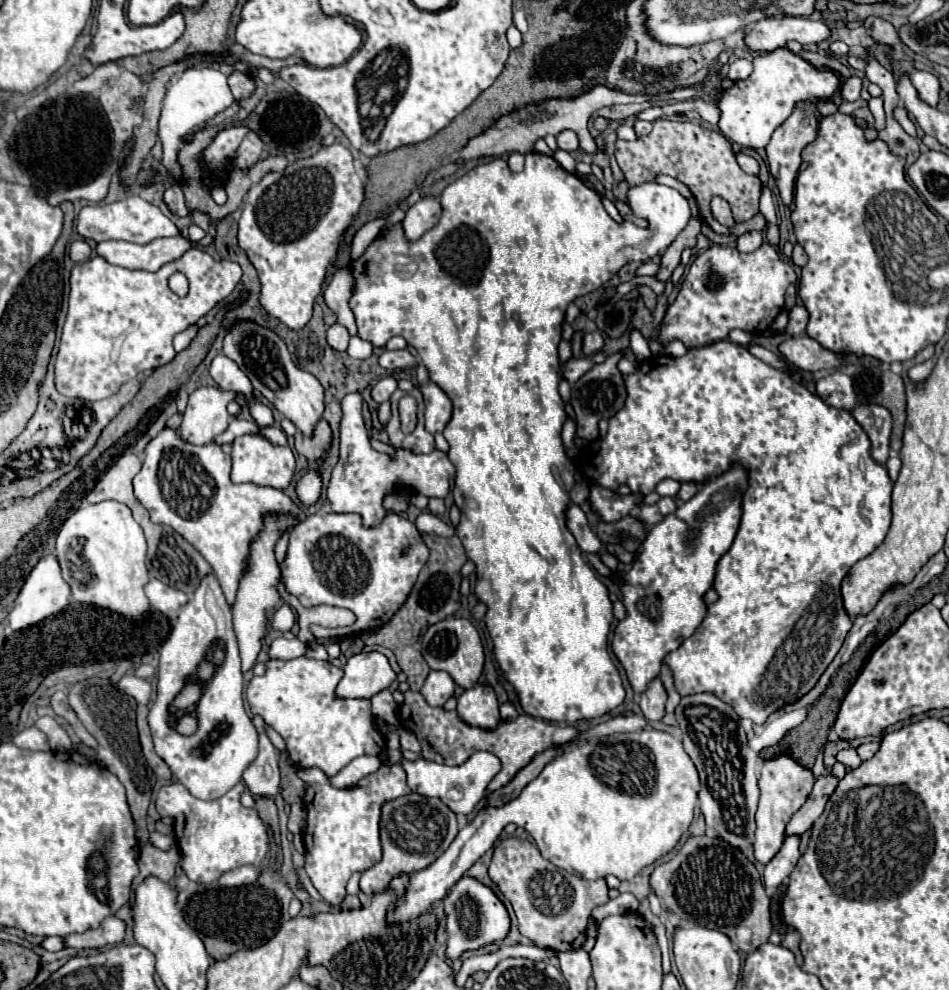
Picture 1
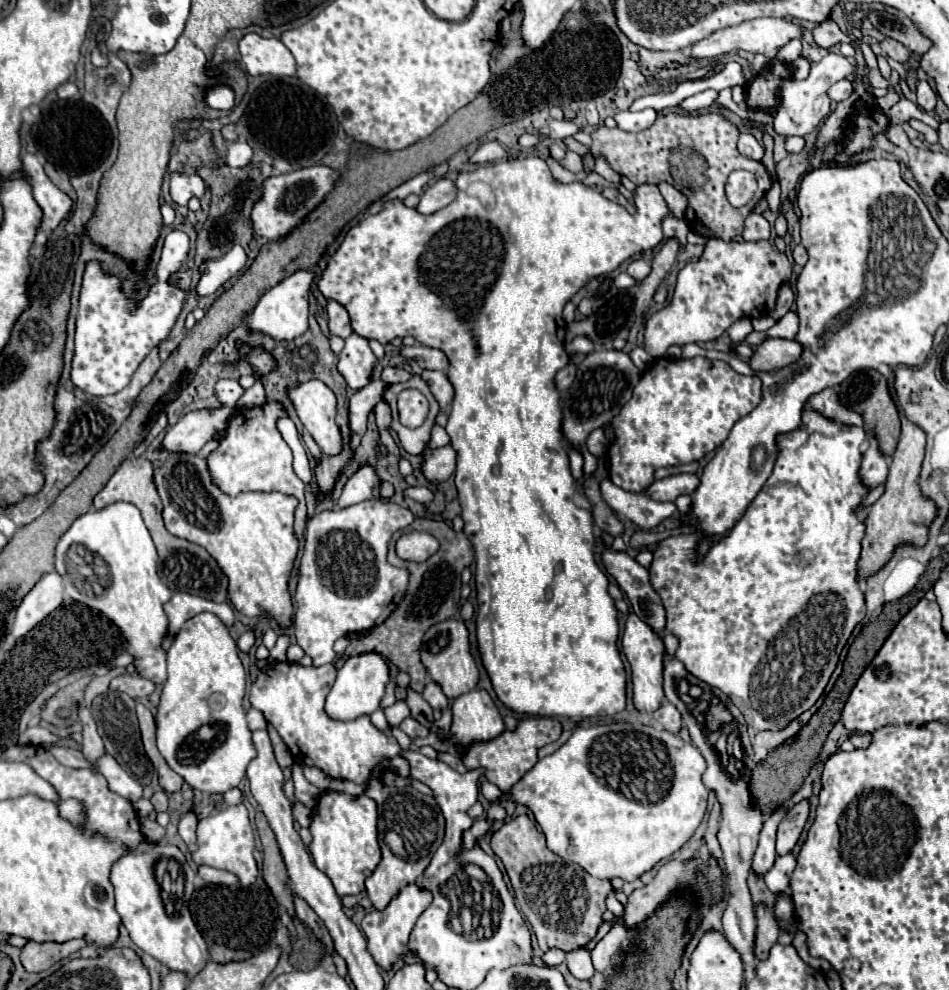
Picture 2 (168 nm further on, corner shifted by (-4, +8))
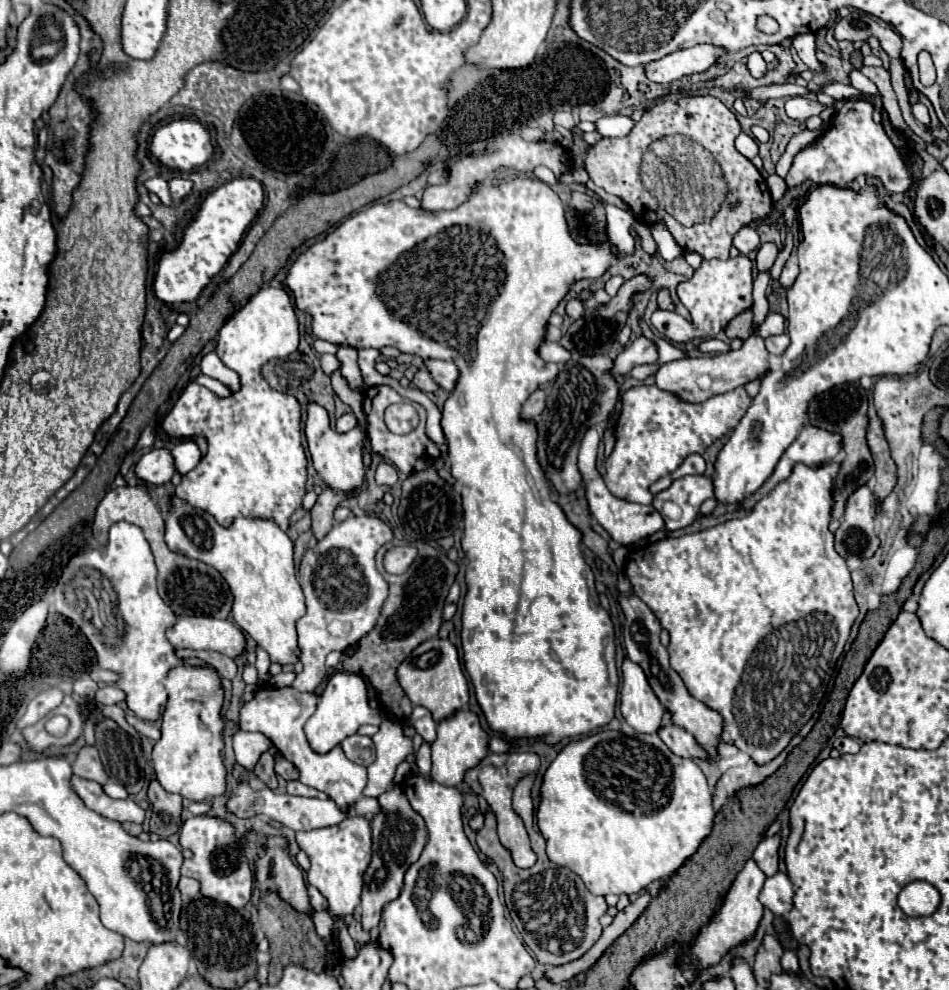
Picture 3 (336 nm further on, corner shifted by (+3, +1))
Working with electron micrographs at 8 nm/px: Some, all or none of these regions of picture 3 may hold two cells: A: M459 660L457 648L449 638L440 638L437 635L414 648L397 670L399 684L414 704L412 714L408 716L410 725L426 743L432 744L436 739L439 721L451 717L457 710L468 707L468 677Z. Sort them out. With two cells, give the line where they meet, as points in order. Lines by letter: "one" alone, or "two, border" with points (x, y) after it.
A: two, border (414, 705), (423, 705), (437, 722)

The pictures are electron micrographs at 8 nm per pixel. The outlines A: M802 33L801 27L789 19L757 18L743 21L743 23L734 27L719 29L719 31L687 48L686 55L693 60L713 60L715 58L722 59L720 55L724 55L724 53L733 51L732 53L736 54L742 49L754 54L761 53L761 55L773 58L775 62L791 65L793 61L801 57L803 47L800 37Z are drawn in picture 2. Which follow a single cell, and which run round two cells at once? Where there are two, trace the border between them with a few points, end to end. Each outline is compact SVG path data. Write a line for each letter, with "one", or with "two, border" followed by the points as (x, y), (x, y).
A: two, border (799, 38), (793, 38), (786, 42), (775, 53), (773, 58)

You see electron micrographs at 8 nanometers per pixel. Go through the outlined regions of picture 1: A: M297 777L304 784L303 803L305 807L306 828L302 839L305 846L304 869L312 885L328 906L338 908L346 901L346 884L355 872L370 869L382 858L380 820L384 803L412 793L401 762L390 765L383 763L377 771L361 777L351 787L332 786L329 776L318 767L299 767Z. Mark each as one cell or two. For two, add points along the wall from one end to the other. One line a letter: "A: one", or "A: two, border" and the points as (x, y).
A: one

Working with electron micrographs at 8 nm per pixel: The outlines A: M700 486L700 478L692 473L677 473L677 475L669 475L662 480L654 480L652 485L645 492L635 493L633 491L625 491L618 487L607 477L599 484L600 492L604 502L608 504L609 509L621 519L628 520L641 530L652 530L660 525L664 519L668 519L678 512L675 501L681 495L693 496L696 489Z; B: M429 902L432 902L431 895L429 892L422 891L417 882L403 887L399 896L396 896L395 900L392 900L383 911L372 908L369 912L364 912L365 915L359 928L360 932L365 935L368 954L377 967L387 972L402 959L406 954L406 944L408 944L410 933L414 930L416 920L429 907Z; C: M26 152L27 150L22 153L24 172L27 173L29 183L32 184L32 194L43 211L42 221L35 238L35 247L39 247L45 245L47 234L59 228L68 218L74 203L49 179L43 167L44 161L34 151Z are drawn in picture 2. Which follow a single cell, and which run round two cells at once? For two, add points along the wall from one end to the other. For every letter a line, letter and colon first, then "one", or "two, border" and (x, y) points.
A: two, border (645, 493), (655, 500), (674, 502)
B: one
C: one

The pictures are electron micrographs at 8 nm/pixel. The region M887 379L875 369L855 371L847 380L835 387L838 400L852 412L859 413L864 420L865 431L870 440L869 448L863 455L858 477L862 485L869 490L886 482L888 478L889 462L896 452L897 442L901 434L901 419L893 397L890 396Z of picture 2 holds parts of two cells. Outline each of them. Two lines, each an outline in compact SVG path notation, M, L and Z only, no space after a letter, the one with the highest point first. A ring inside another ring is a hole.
M875 369L855 371L847 380L835 387L838 400L852 412L859 413L864 420L867 436L875 436L881 456L888 459L896 452L901 434L901 419L893 397L890 396L887 379Z
M869 436L869 448L863 455L858 477L862 485L869 490L876 489L878 485L886 482L888 478L890 459L881 456L877 448L875 436Z

